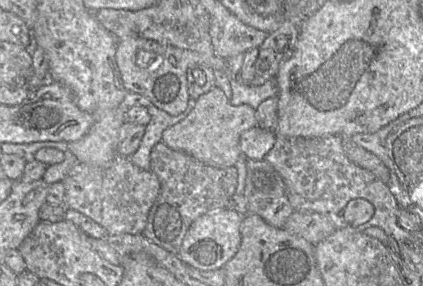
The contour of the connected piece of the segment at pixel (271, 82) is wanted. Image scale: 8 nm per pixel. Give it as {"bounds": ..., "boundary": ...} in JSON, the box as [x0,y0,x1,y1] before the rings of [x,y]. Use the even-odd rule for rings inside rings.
{"bounds":[230,76,279,109],"boundary":[[[231,76],[230,85],[232,89],[230,104],[233,106],[249,105],[254,109],[257,109],[264,100],[277,96],[279,90],[275,77],[269,78],[261,85],[254,86]]]}

